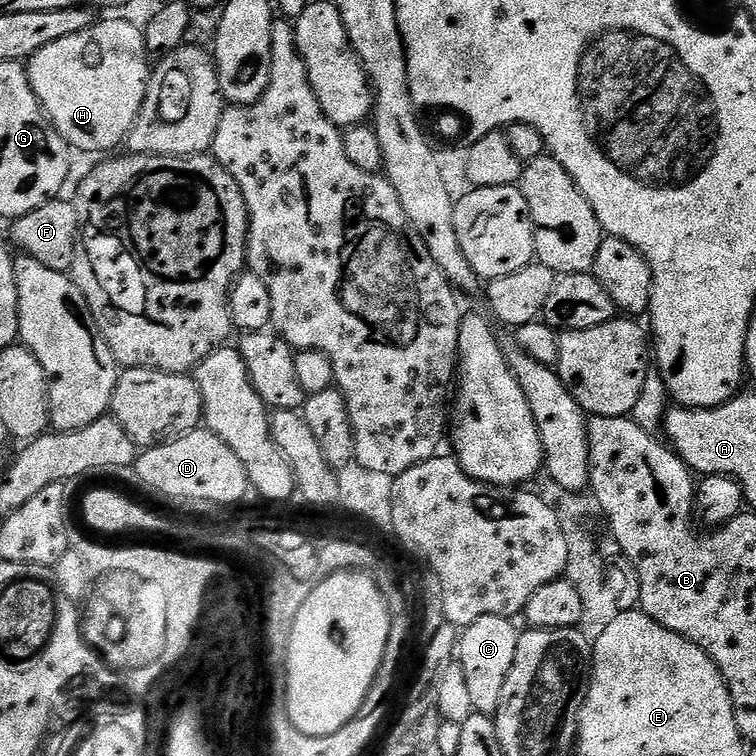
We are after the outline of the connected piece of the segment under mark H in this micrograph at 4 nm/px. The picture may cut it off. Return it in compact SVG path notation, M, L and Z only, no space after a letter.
M121 18L103 20L78 34L70 34L70 38L58 38L58 42L42 46L42 50L35 52L27 61L26 67L34 94L65 142L73 149L108 154L116 150L111 148L119 144L121 147L127 141L128 132L142 110L150 79L150 55L144 47L144 33L140 26Z

